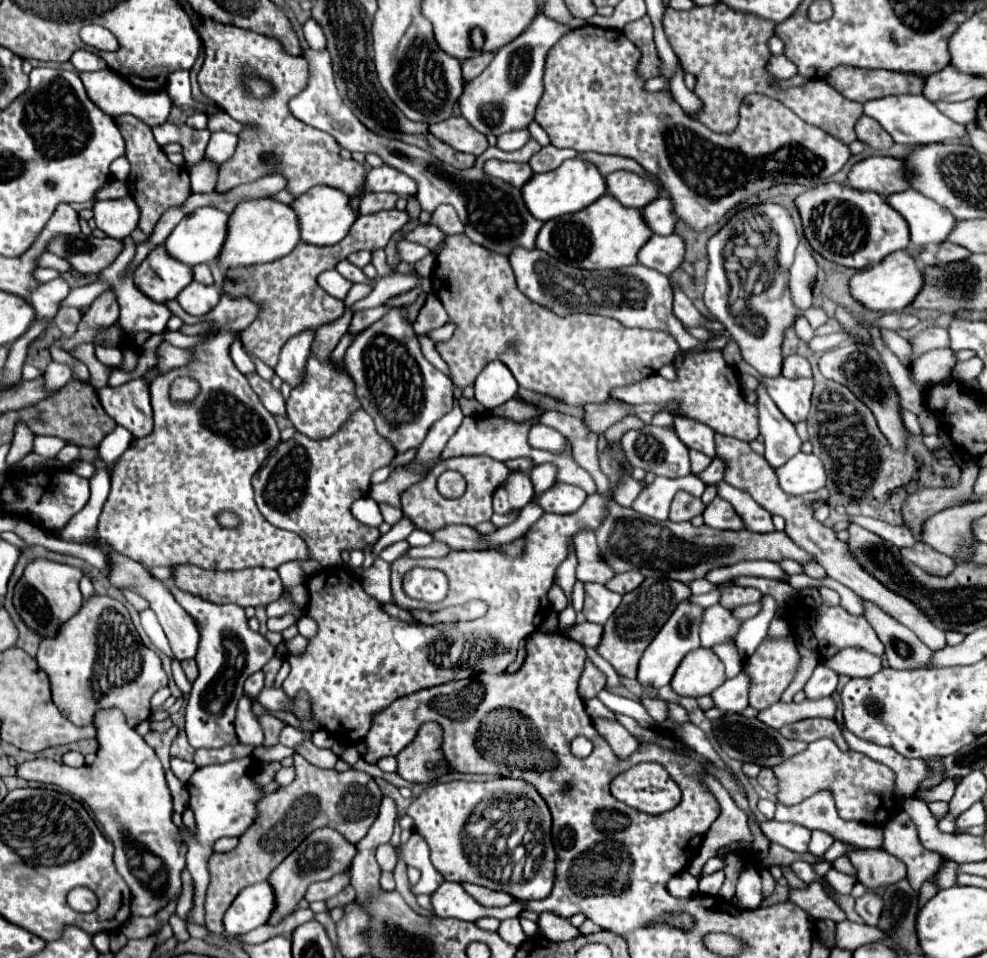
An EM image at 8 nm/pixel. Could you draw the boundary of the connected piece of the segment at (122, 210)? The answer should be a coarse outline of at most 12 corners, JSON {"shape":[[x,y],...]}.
{"shape":[[131,196],[99,200],[97,228],[111,238],[127,238],[139,222]]}

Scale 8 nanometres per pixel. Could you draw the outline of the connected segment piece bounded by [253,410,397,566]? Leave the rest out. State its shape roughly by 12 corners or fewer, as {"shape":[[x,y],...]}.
{"shape":[[357,410],[263,462],[257,508],[339,566],[379,528],[349,508],[397,452]]}

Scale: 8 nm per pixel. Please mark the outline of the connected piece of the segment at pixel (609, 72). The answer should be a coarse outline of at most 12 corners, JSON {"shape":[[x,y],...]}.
{"shape":[[589,24],[547,52],[535,120],[557,148],[663,180],[707,230],[773,184],[815,188],[847,144],[763,94],[715,134],[641,52]]}

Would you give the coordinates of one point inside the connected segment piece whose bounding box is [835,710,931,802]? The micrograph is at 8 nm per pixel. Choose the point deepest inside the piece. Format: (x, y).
(910, 773)

